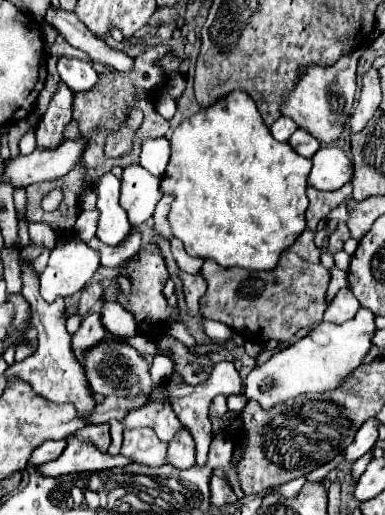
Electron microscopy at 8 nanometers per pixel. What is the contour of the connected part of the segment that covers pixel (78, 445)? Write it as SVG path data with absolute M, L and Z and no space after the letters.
M70 436L68 446L60 454L60 458L38 466L38 474L56 478L56 476L78 474L78 472L102 472L116 466L126 466L130 462L132 462L130 458L124 458L120 454L114 458L110 454L102 454L94 444Z

